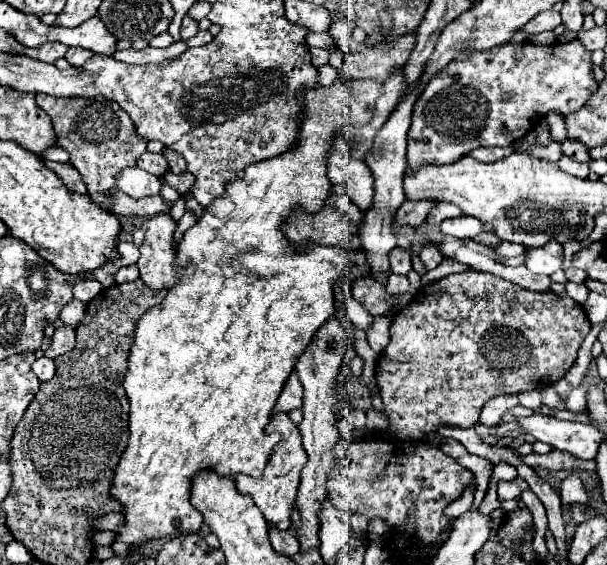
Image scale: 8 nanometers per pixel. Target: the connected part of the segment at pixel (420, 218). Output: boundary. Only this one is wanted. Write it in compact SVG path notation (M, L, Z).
M404 201L396 213L398 225L420 227L428 215L428 211L436 205L436 201Z

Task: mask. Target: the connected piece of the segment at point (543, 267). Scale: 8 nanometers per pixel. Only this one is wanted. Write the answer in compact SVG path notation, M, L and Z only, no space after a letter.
M548 241L546 245L542 245L538 249L526 247L526 261L524 261L524 265L532 273L552 275L554 271L560 269L562 261L564 261L564 247L558 241Z

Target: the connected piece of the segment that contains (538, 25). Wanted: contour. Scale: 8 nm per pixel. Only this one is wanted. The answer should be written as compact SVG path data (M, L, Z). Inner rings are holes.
M554 9L546 11L546 13L538 13L538 17L534 17L532 21L528 21L522 31L528 33L528 35L536 35L536 33L542 33L542 31L550 31L554 27L560 25L560 13L556 13Z

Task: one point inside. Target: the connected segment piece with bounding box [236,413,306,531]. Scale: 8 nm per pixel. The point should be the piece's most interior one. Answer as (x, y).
(273, 493)

